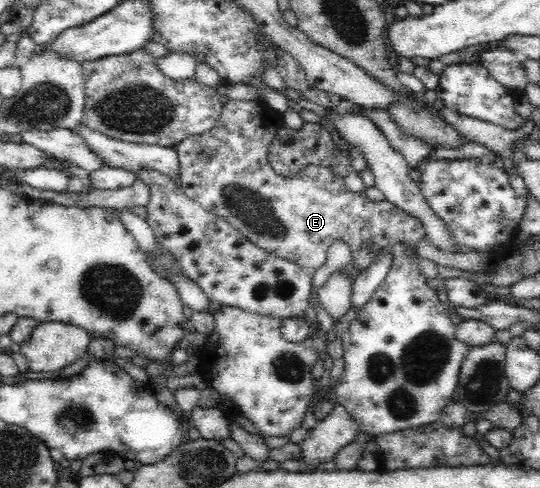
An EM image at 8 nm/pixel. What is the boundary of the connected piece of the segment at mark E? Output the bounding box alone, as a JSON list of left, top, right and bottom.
[174,100,425,271]

